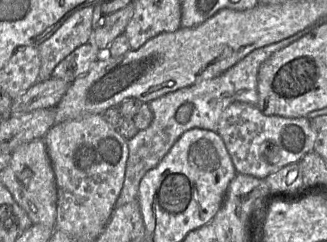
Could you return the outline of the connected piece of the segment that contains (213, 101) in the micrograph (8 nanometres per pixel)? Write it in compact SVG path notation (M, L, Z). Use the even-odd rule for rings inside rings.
M308 31L298 32L287 39L253 50L216 78L178 89L147 103L153 113L153 120L146 129L139 130L127 141L129 156L126 162L124 184L115 207L138 200L139 184L144 175L160 163L184 132L200 128L217 133L220 116L230 104L241 102L257 106L257 77L261 65L274 52L288 46Z

